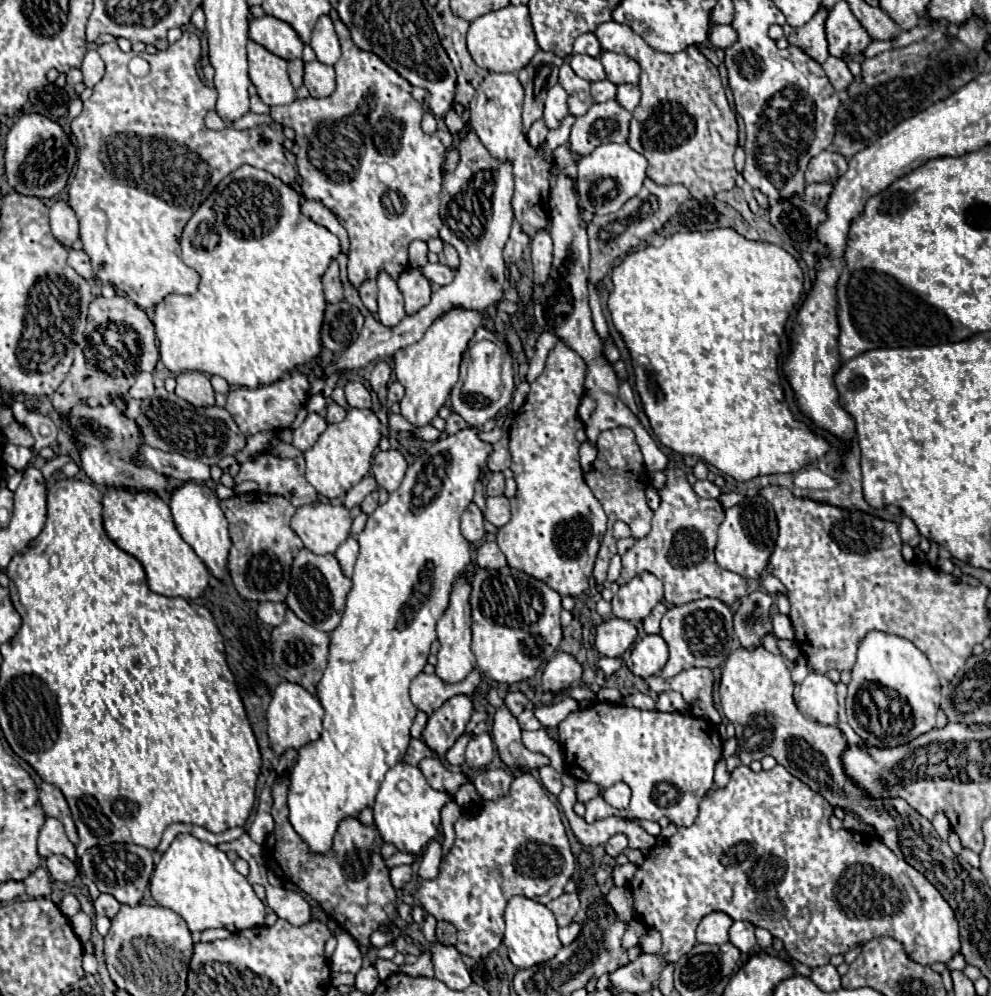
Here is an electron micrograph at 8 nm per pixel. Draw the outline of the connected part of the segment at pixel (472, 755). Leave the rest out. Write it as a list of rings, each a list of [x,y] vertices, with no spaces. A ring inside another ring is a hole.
[[[489,733],[474,735],[465,752],[465,760],[469,766],[483,768],[493,759],[493,740]]]

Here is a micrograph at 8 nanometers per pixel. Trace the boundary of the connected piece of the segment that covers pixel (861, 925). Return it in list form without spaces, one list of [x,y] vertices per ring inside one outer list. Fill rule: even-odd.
[[[737,766],[731,774],[731,780],[725,788],[719,790],[711,790],[705,800],[701,800],[699,804],[699,816],[695,820],[695,824],[691,828],[677,828],[677,832],[663,844],[657,844],[649,856],[645,858],[645,862],[637,868],[633,880],[629,882],[629,890],[633,894],[633,908],[635,908],[635,918],[641,918],[641,922],[649,928],[655,926],[655,930],[659,930],[659,934],[663,936],[663,950],[661,956],[667,962],[677,962],[683,954],[687,954],[693,946],[695,946],[695,928],[701,922],[703,916],[711,914],[711,912],[725,912],[729,914],[733,920],[747,920],[753,926],[765,928],[769,930],[775,938],[783,940],[785,944],[785,952],[807,964],[809,968],[817,968],[817,966],[825,966],[829,964],[831,956],[835,954],[845,954],[849,952],[857,942],[865,944],[871,938],[877,936],[891,936],[895,940],[899,940],[905,946],[905,952],[909,954],[909,958],[913,958],[919,964],[933,964],[933,962],[943,962],[947,964],[959,950],[961,950],[961,940],[959,940],[959,924],[955,918],[955,912],[951,910],[951,906],[945,902],[945,898],[939,894],[939,890],[921,874],[917,872],[913,866],[909,866],[905,860],[897,858],[883,842],[879,842],[879,838],[869,836],[869,834],[861,834],[861,832],[849,832],[849,830],[833,830],[829,826],[829,818],[833,816],[833,806],[815,790],[811,790],[805,782],[801,782],[799,778],[795,778],[793,774],[789,774],[783,766],[775,766],[773,770],[765,772],[761,770],[759,774],[755,774],[751,768],[747,766]]]

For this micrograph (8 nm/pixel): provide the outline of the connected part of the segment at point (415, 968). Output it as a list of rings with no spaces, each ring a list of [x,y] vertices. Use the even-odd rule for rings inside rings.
[[[423,952],[423,954],[417,958],[415,964],[405,964],[405,966],[401,966],[399,970],[401,970],[403,974],[407,974],[407,976],[427,976],[427,978],[433,976],[433,964],[431,964],[427,952]]]

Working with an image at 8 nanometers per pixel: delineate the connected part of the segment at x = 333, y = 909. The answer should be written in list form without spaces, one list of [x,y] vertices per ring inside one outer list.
[[[277,776],[271,786],[273,796],[273,820],[275,830],[263,842],[263,858],[267,868],[281,880],[297,884],[305,894],[319,902],[325,914],[337,922],[339,928],[347,930],[359,946],[371,946],[371,934],[379,926],[393,926],[393,916],[397,914],[397,894],[389,878],[389,866],[381,856],[383,836],[375,824],[363,824],[357,818],[343,818],[337,826],[333,848],[325,854],[315,854],[309,850],[307,842],[297,836],[289,822],[287,808],[287,782],[289,776]]]

